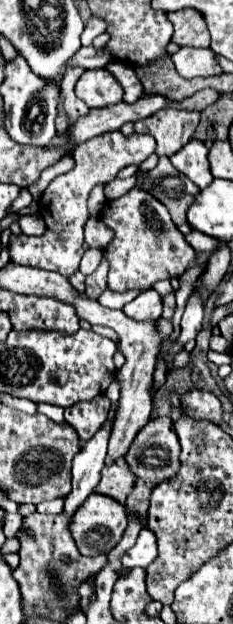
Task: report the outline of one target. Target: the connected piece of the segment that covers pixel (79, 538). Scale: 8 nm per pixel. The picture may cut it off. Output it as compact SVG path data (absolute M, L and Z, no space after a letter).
M92 493L84 501L82 509L78 509L78 513L74 513L74 517L70 519L68 529L70 529L70 533L72 533L74 541L76 541L78 551L82 555L86 555L86 557L94 557L94 555L110 553L118 545L126 525L128 525L128 519L126 519L126 513L124 513L124 505L116 503L114 499L110 499L106 495Z

